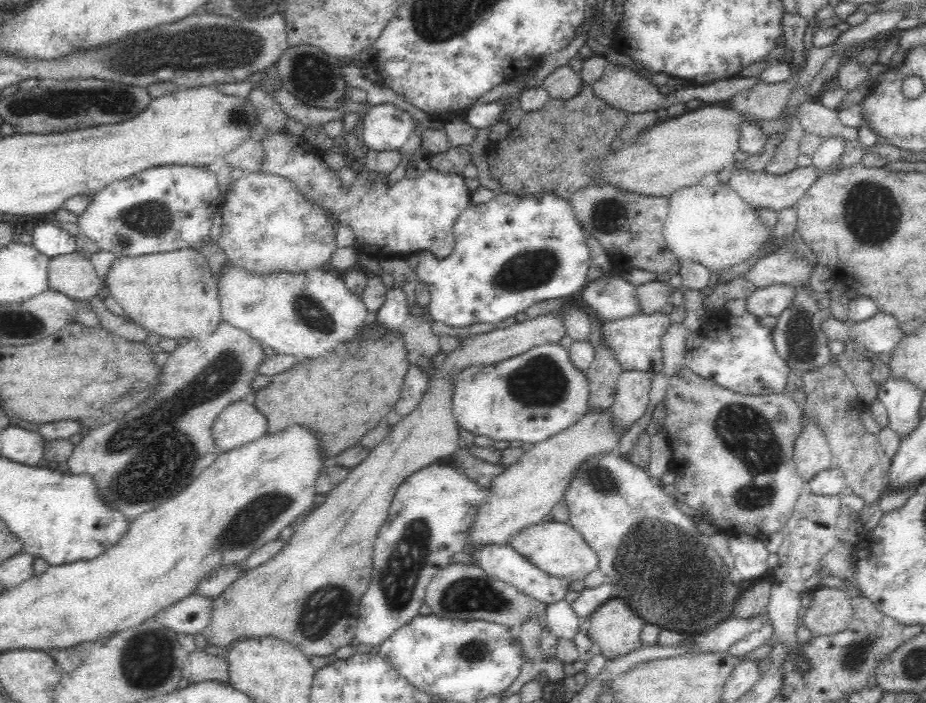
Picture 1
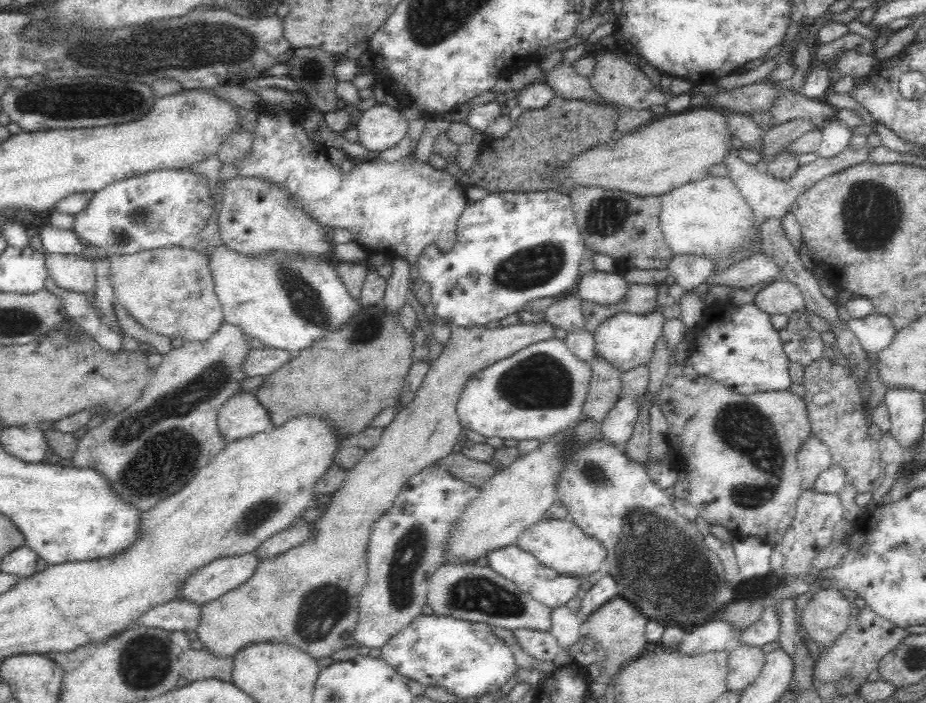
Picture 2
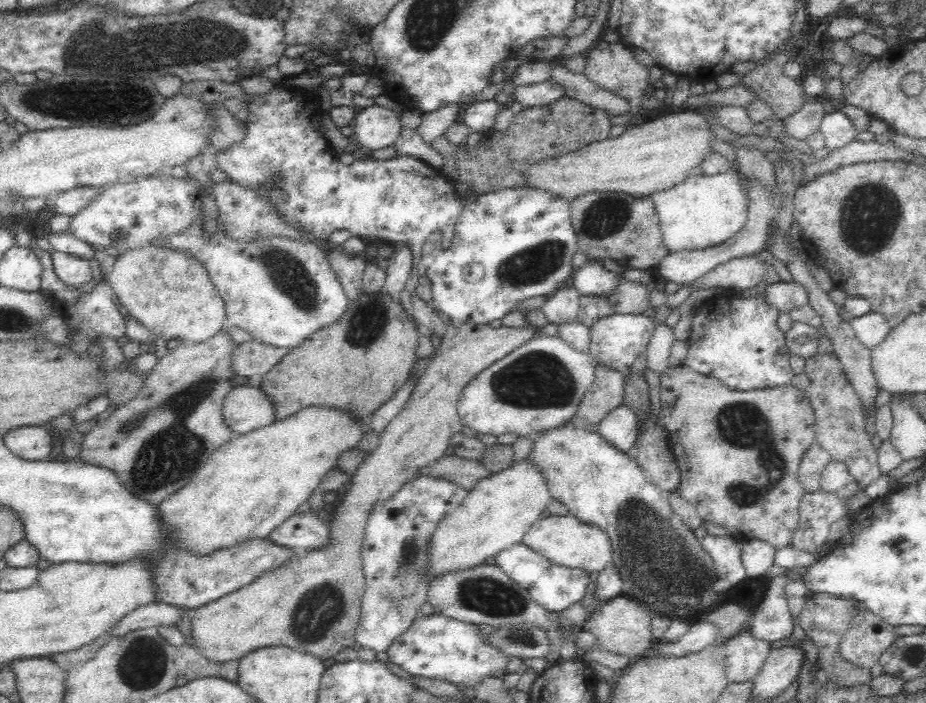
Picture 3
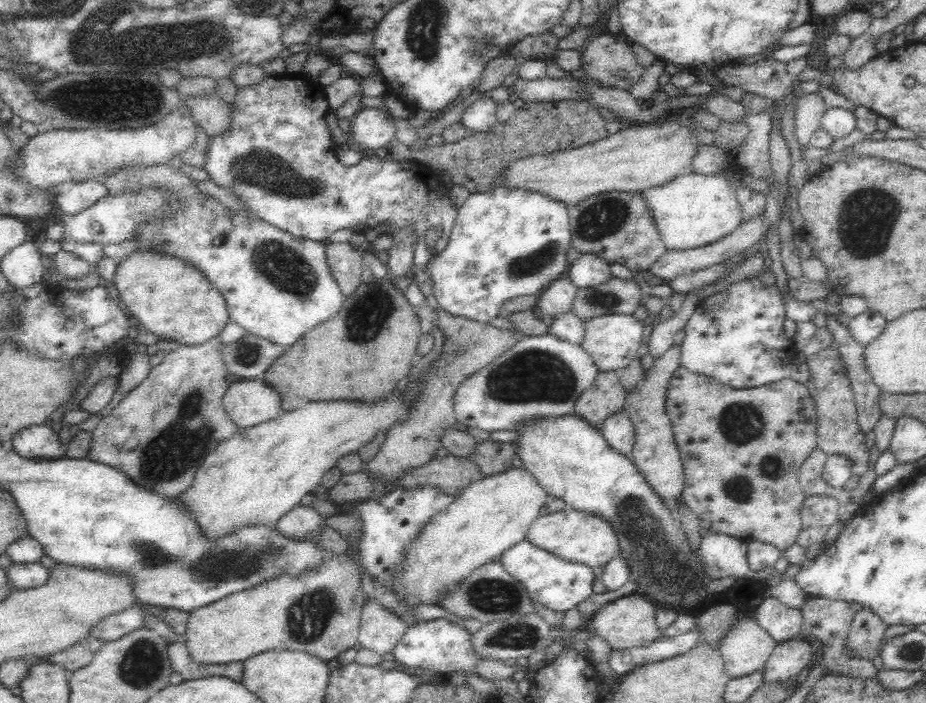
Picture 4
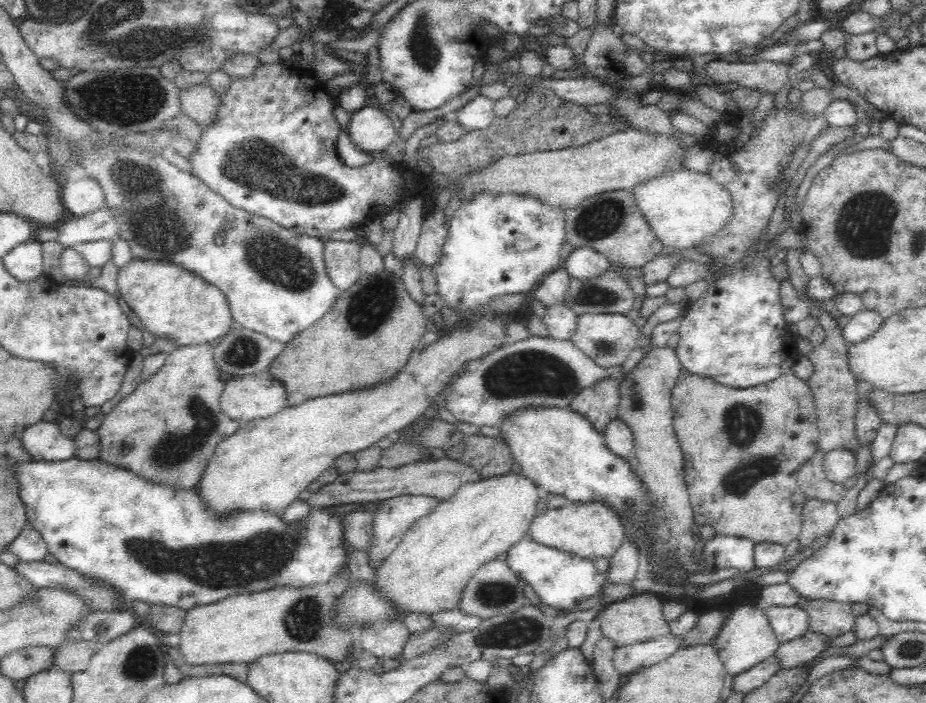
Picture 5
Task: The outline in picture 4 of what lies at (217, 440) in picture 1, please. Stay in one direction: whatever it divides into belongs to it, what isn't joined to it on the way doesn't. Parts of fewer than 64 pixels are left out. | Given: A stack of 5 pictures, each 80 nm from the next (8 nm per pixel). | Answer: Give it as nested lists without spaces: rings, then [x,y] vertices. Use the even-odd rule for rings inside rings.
[[[261,377],[230,383],[222,402],[226,415],[239,429],[270,422],[282,413],[278,392],[270,389]]]

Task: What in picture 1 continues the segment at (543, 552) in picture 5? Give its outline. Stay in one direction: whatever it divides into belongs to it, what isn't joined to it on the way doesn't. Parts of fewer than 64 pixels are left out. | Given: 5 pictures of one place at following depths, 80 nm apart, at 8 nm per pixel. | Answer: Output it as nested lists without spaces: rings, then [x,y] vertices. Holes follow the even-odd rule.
[[[466,542],[463,552],[470,555],[474,562],[472,564],[480,567],[488,576],[502,580],[516,587],[518,591],[539,600],[544,604],[552,604],[558,600],[564,599],[568,592],[569,582],[566,579],[556,578],[544,573],[544,571],[534,566],[526,558],[523,558],[518,552],[515,552],[508,544],[471,544]]]

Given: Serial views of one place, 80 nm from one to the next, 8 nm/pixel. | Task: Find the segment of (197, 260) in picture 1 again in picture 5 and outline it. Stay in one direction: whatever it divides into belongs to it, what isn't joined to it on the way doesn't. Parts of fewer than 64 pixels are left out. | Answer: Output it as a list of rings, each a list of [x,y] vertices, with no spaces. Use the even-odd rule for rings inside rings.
[[[134,256],[117,275],[118,291],[143,328],[178,347],[211,344],[234,325],[225,294],[190,272],[175,262]]]

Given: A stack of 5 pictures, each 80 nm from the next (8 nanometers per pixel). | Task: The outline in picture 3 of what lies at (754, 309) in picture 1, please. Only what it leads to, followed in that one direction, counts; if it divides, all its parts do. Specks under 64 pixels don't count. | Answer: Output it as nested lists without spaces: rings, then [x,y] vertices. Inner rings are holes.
[[[776,282],[766,287],[765,302],[779,313],[786,313],[789,310],[796,310],[807,305],[807,291],[794,282]]]

